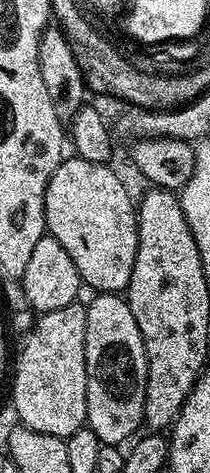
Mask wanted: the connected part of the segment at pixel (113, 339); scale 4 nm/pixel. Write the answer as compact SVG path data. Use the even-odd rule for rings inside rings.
M101 292L93 297L86 304L88 335L93 341L100 340L100 384L104 387L104 397L100 400L100 408L89 407L86 424L96 433L101 445L123 445L124 439L132 435L135 437L144 424L148 351L136 321L135 311L128 307L127 299L123 295Z

